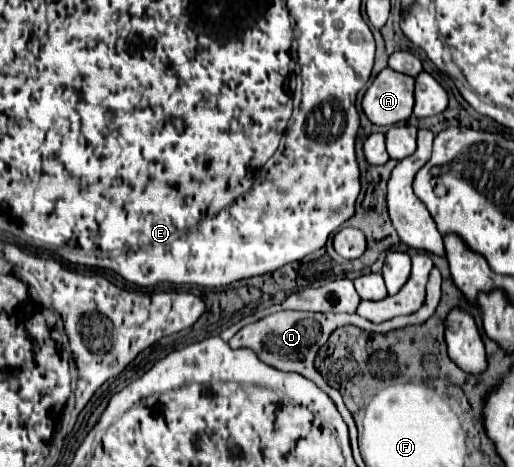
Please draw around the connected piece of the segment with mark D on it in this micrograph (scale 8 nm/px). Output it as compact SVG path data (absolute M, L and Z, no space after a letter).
M438 268L432 270L430 274L430 282L426 286L426 302L422 304L422 308L410 316L402 316L402 318L392 318L390 322L382 322L382 324L374 324L374 322L368 322L364 318L360 318L358 314L320 314L320 312L276 312L276 314L270 314L254 324L248 324L244 326L240 332L236 332L236 336L228 342L232 348L250 348L256 352L256 356L266 362L268 366L276 368L276 370L282 370L282 372L298 372L314 382L318 382L318 370L314 366L314 358L318 354L318 350L326 344L328 336L340 328L340 326L346 326L346 324L352 324L352 326L358 326L362 330L368 330L368 332L390 332L390 330L398 330L398 328L404 328L404 326L410 326L410 324L424 324L434 312L436 312L436 306L440 302L440 284L442 284L442 278L440 278L440 272Z

